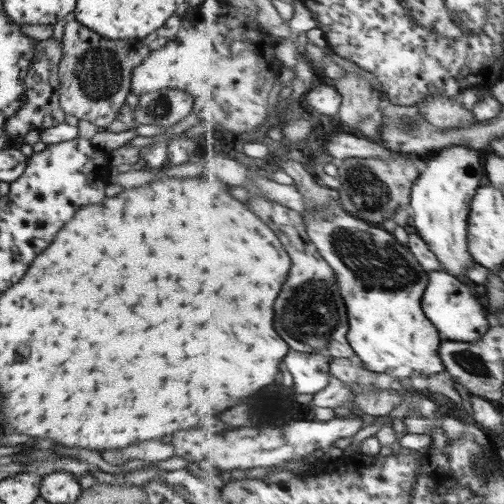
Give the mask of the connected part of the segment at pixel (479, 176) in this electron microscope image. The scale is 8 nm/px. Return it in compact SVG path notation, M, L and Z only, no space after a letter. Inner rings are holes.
M453 145L442 148L425 158L422 165L420 178L412 188L412 204L409 207L410 216L410 229L415 229L417 232L428 242L429 248L437 254L444 270L459 277L467 284L471 284L469 279L465 276L467 268L476 267L476 260L469 252L468 245L468 226L469 215L472 210L472 200L481 188L481 180L486 178L485 163L482 163L483 158L479 158L479 151L477 149Z

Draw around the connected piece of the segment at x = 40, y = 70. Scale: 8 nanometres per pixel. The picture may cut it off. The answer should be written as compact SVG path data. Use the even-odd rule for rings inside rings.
M52 37L42 41L35 41L33 47L33 58L28 64L26 75L22 78L22 85L25 92L25 102L16 110L14 115L8 116L2 128L12 142L19 137L21 140L29 130L41 131L46 128L53 128L61 124L64 112L58 102L58 62L62 53L62 42Z

